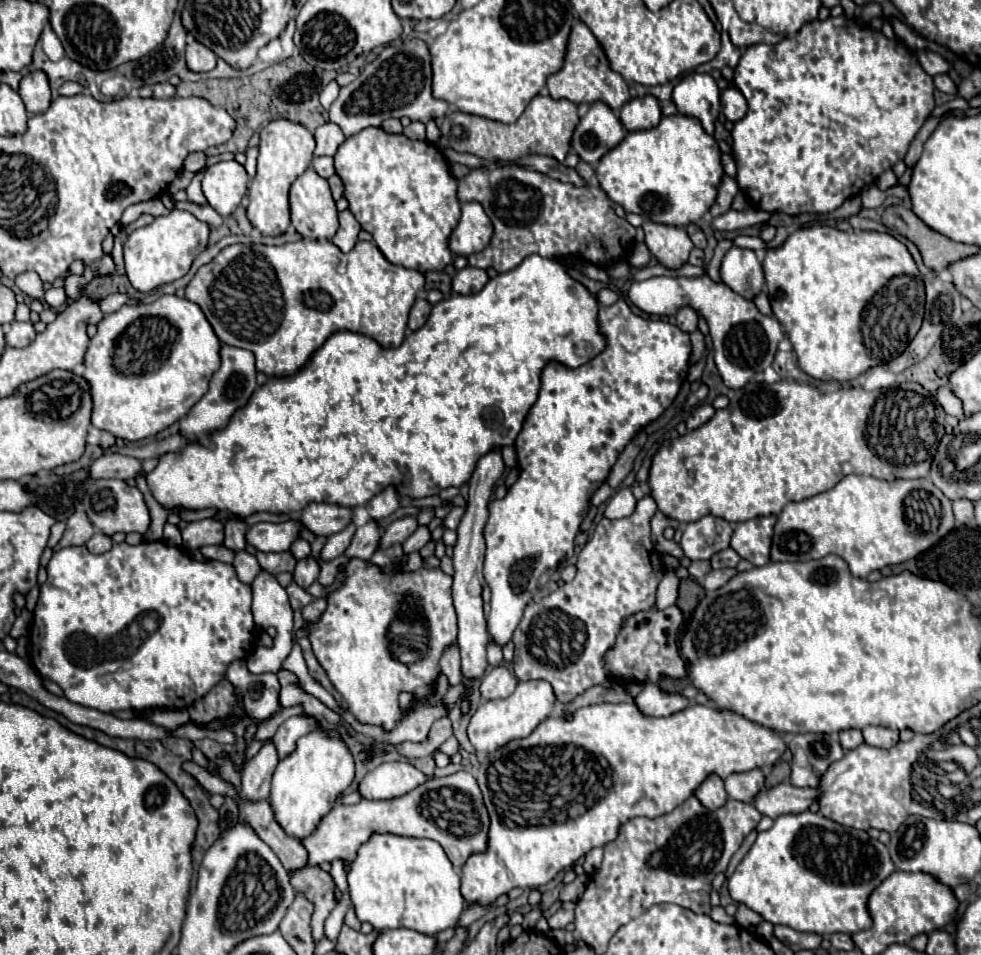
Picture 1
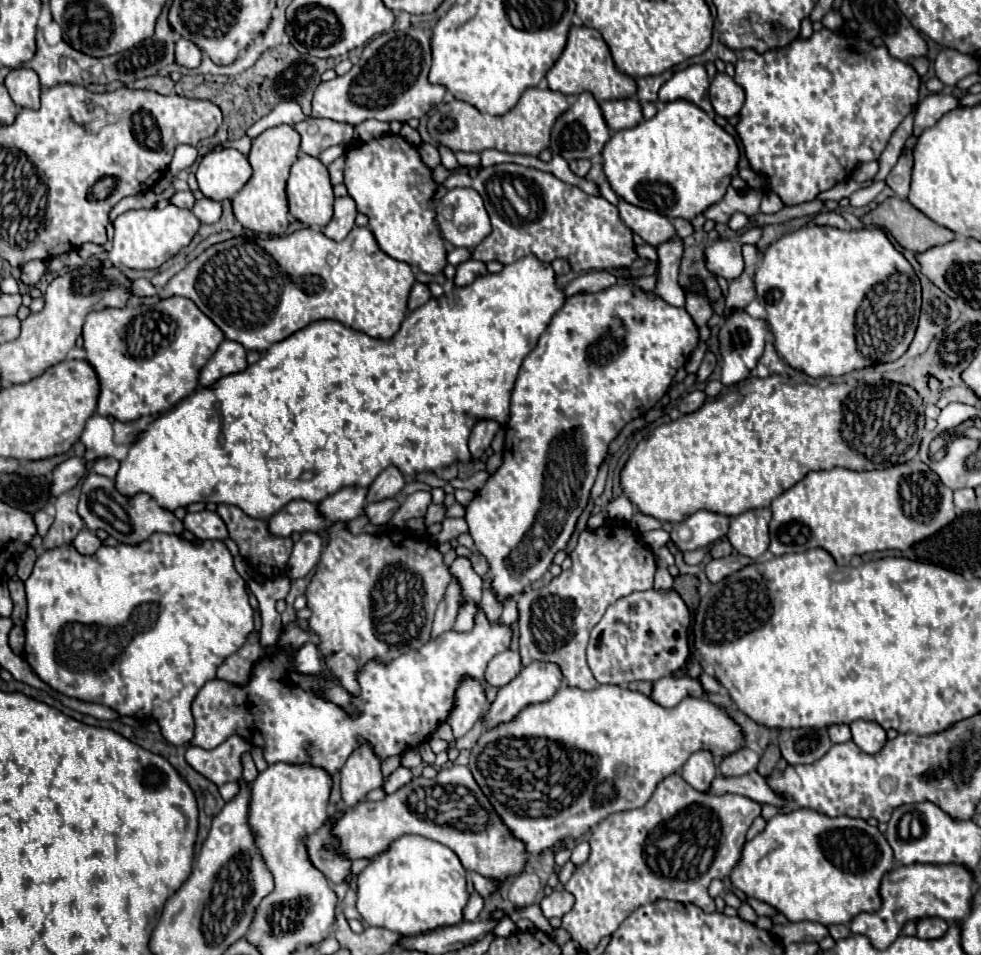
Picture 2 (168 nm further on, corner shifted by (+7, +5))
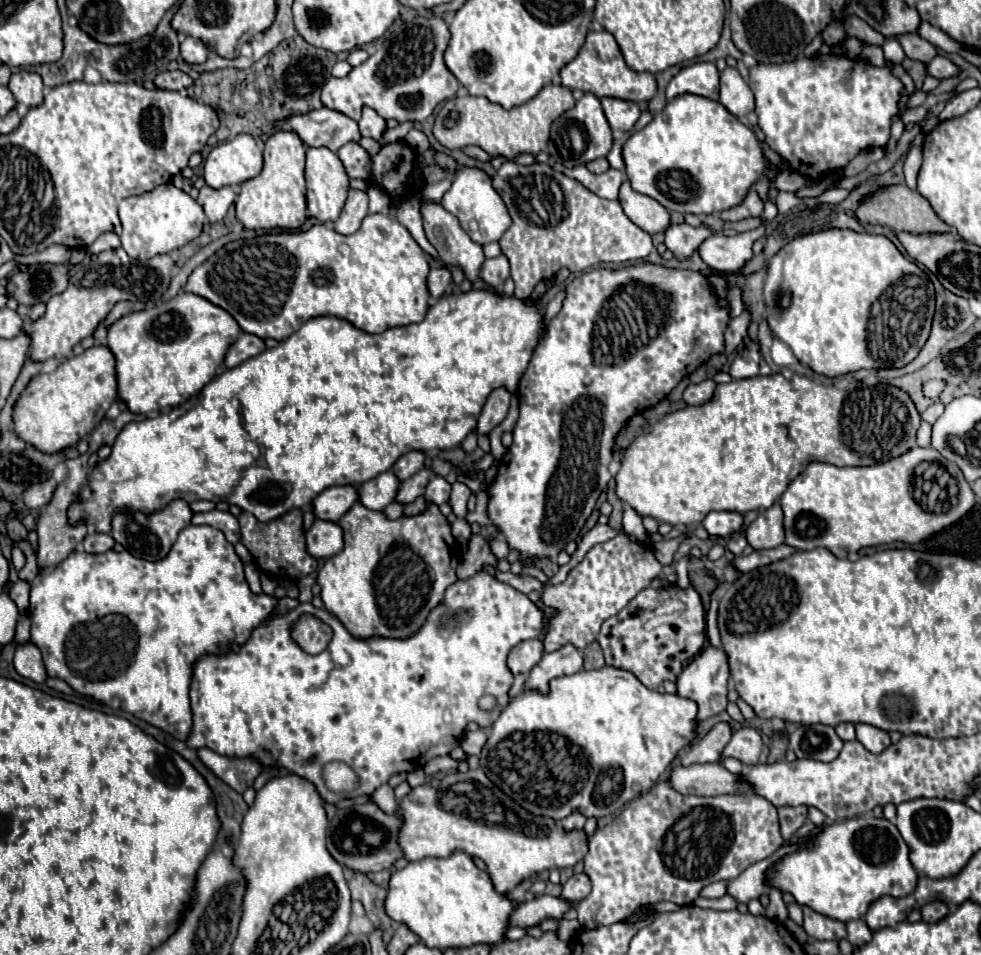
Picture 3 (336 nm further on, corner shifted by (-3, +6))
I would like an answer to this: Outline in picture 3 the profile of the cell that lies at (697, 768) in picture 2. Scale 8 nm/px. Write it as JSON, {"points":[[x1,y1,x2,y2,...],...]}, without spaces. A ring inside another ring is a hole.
{"points":[[718,722,714,724,714,728,704,734,702,738,698,738,680,758,680,762,684,766,688,764,706,764,706,762,720,762,722,758,722,750,728,744,732,736,730,724,728,722]]}

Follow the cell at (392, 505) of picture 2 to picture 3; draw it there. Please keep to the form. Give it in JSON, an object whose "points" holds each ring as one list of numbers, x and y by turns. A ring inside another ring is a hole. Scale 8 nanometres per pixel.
{"points":[[422,468,420,472,416,472,414,476,410,476,408,480,402,482,400,490,398,490,398,496,396,500,402,502,402,504,408,504,408,502,414,502,418,496,424,494,426,490,426,484,428,480,434,476,434,472,430,468]]}

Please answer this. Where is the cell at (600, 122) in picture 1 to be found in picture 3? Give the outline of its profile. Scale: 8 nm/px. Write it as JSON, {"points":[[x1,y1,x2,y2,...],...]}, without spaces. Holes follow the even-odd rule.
{"points":[[584,94,574,108,570,108,558,120,552,122,550,140,548,140,548,154,552,162,560,162,566,168,574,168,606,156,610,148,612,148,612,130,602,112,600,100,594,94]]}

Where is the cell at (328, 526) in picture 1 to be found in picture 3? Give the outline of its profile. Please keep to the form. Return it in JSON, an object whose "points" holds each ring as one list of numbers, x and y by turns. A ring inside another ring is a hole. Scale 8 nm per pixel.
{"points":[[392,470,382,472,380,476,364,482,360,486,360,498,366,508,372,510,384,510,390,502,394,502,400,488,400,480]]}

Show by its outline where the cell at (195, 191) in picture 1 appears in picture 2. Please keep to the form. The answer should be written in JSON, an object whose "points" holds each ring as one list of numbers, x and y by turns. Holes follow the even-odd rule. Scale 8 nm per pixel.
{"points":[[176,191,172,197,170,197,170,203,180,207,180,209,192,209,194,203,196,203,196,197,192,191]]}

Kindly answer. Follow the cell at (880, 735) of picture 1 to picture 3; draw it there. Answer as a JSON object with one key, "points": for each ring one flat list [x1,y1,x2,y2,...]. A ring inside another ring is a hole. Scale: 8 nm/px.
{"points":[[856,724,856,738,864,744,864,748,868,748,874,754,880,754,890,744,888,732,870,724]]}

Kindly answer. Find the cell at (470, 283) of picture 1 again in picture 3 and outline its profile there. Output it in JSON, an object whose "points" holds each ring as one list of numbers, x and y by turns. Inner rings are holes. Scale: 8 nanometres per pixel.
{"points":[[496,256,496,258,490,258,482,264,482,270,480,270,480,278,488,284,492,284,494,288,502,290,504,286,504,280,510,276,510,264,506,260,506,256]]}

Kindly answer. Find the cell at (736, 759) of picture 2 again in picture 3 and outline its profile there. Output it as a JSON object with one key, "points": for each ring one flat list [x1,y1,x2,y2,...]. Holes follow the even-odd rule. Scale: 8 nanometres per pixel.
{"points":[[740,728,732,734,732,740,726,744,722,756,732,756,740,762,748,764,756,764,758,756,762,752,762,740,760,734,754,728]]}

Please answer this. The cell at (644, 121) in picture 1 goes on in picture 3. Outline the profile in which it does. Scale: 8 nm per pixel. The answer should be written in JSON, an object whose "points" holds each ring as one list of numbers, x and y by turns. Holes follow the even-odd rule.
{"points":[[602,98,602,110,610,122,610,126,614,130,632,130,638,116,640,116,640,108,634,102,628,100,620,100,620,98]]}

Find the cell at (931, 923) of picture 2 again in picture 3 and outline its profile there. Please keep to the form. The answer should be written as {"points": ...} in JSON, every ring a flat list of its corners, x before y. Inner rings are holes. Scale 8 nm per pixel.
{"points":[[940,900,930,902,930,904,926,904,922,908,922,920,930,922,930,924,936,922,936,920,940,920,940,918,944,918,946,914,948,914,948,906,944,902,940,902]]}

